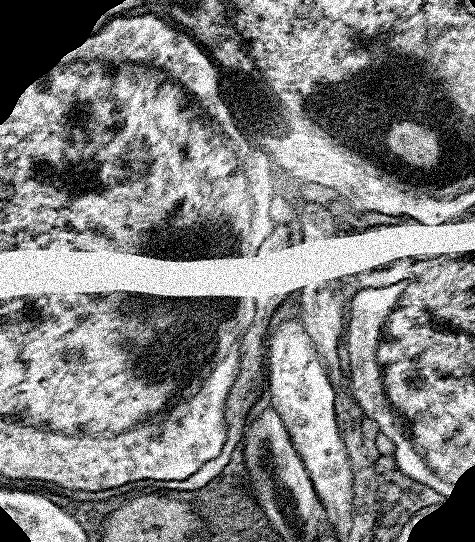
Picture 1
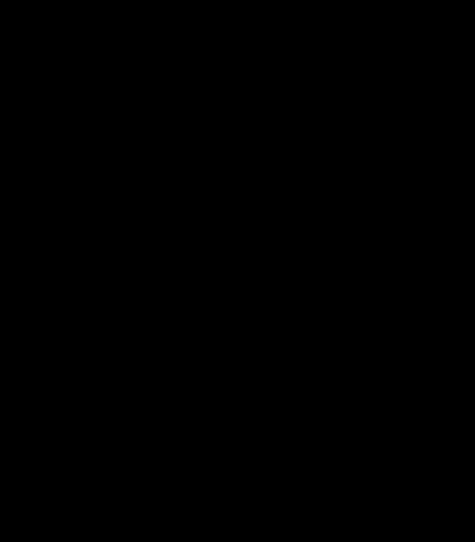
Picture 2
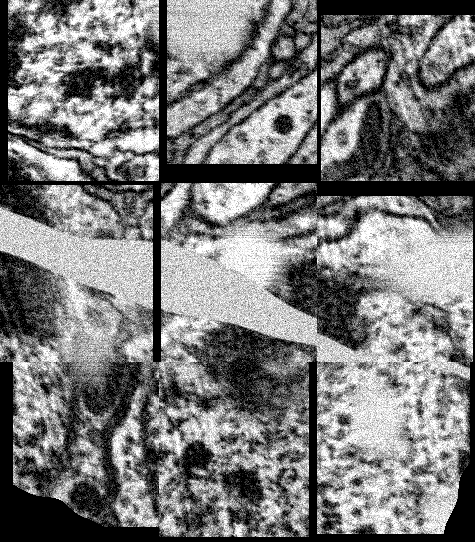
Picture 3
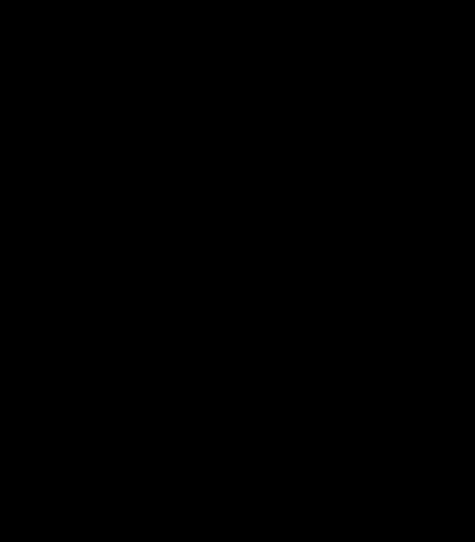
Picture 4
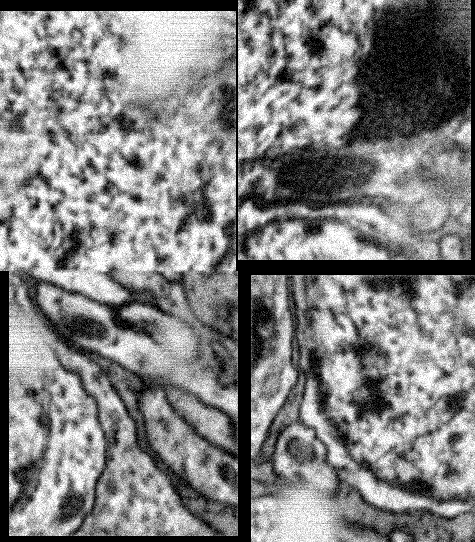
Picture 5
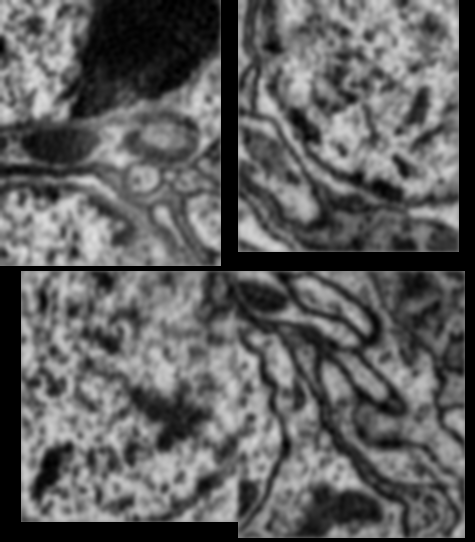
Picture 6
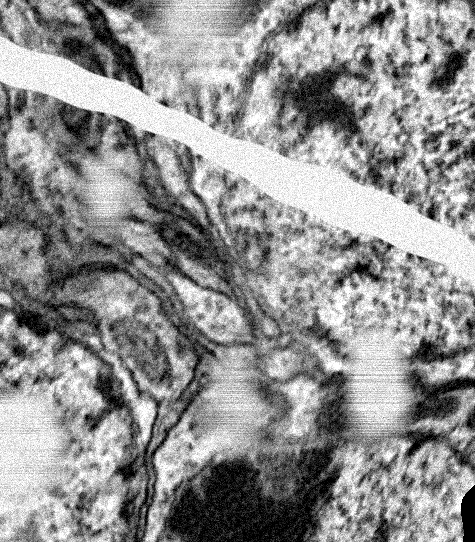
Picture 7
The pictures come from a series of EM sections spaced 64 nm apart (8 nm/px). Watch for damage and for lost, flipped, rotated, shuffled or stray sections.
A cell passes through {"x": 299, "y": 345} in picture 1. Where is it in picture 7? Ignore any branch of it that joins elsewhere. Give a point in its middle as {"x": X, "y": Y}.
{"x": 218, "y": 314}

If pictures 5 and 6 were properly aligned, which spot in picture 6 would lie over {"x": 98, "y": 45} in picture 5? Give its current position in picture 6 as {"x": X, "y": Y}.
{"x": 54, "y": 259}

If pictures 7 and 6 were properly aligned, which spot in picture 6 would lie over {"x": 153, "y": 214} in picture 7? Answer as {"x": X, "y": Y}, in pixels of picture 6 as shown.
{"x": 291, "y": 316}

